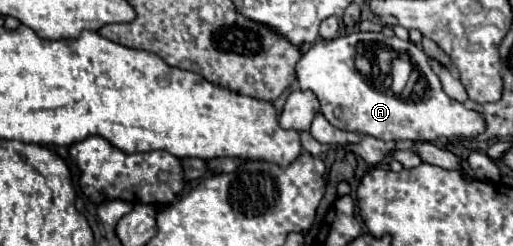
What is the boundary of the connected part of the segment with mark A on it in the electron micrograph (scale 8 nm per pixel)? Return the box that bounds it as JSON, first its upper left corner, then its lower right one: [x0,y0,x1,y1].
[297,33,485,141]

